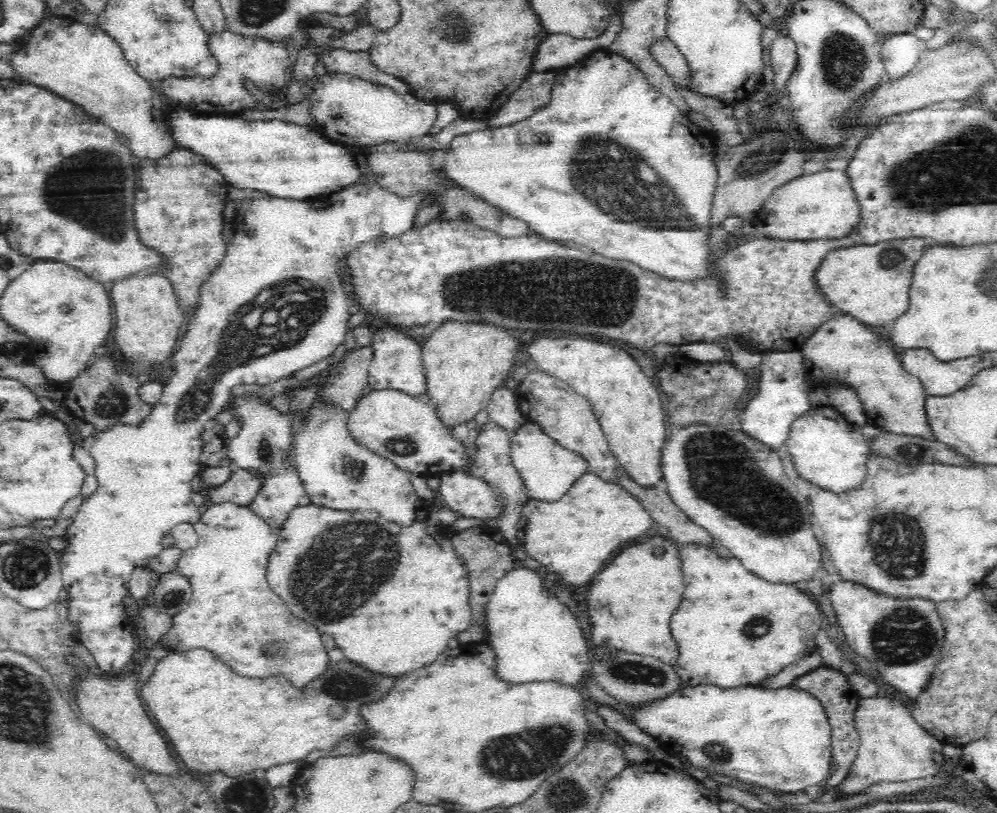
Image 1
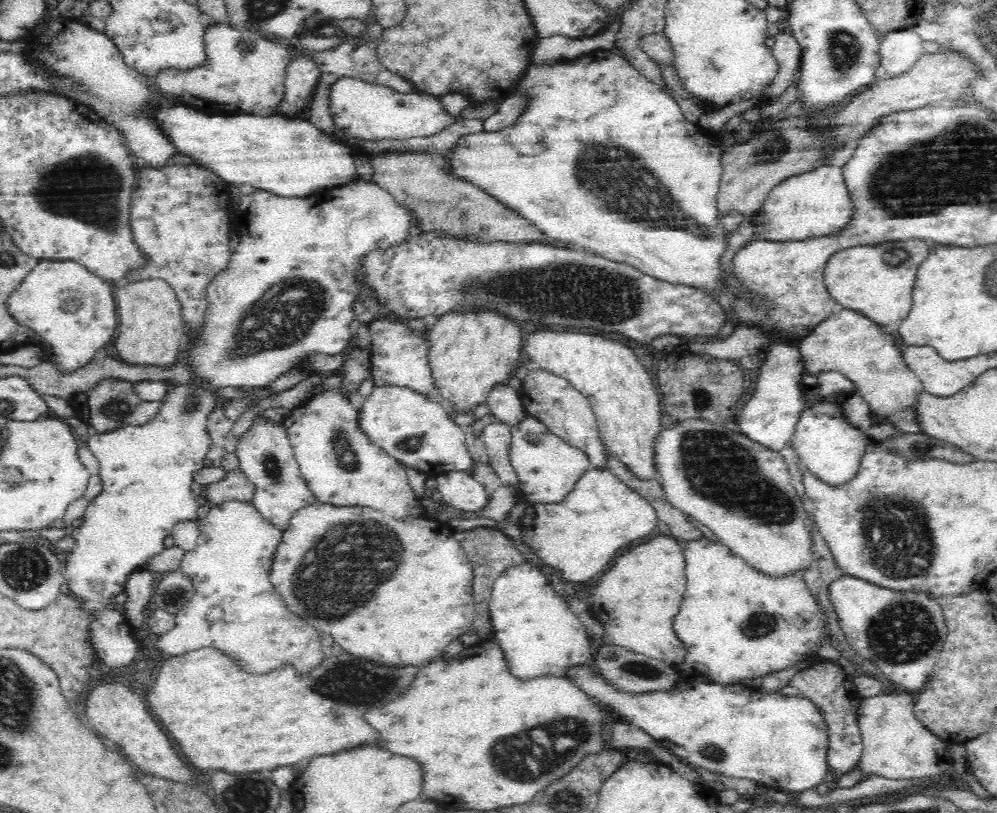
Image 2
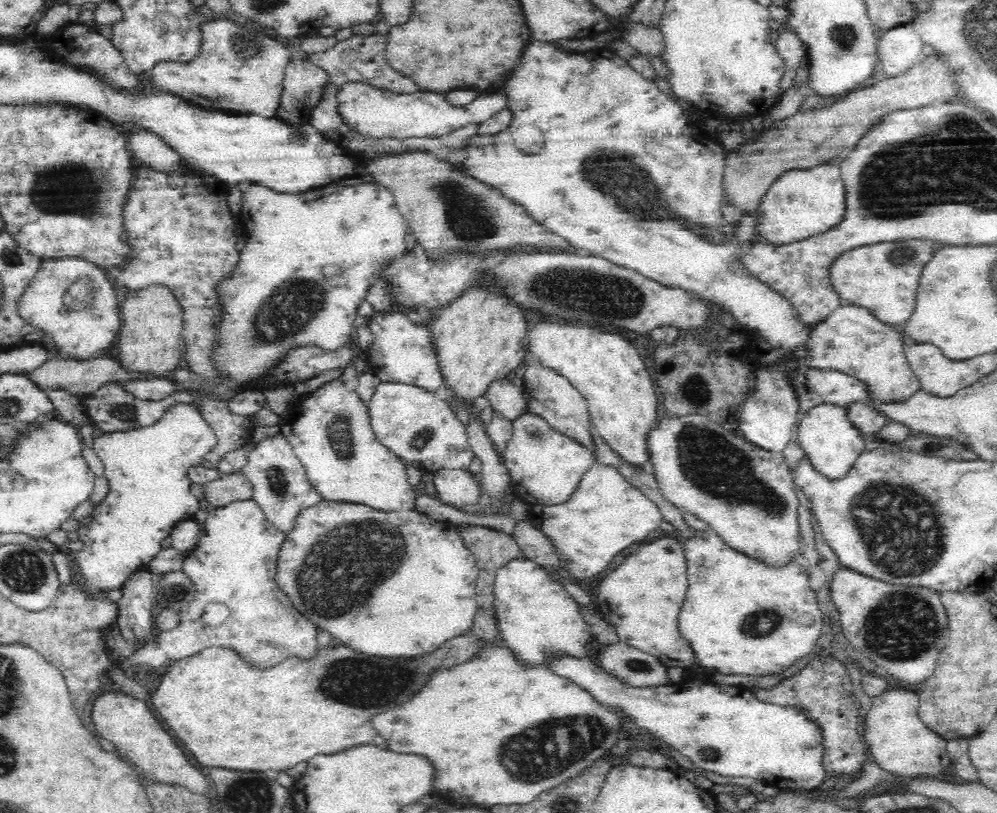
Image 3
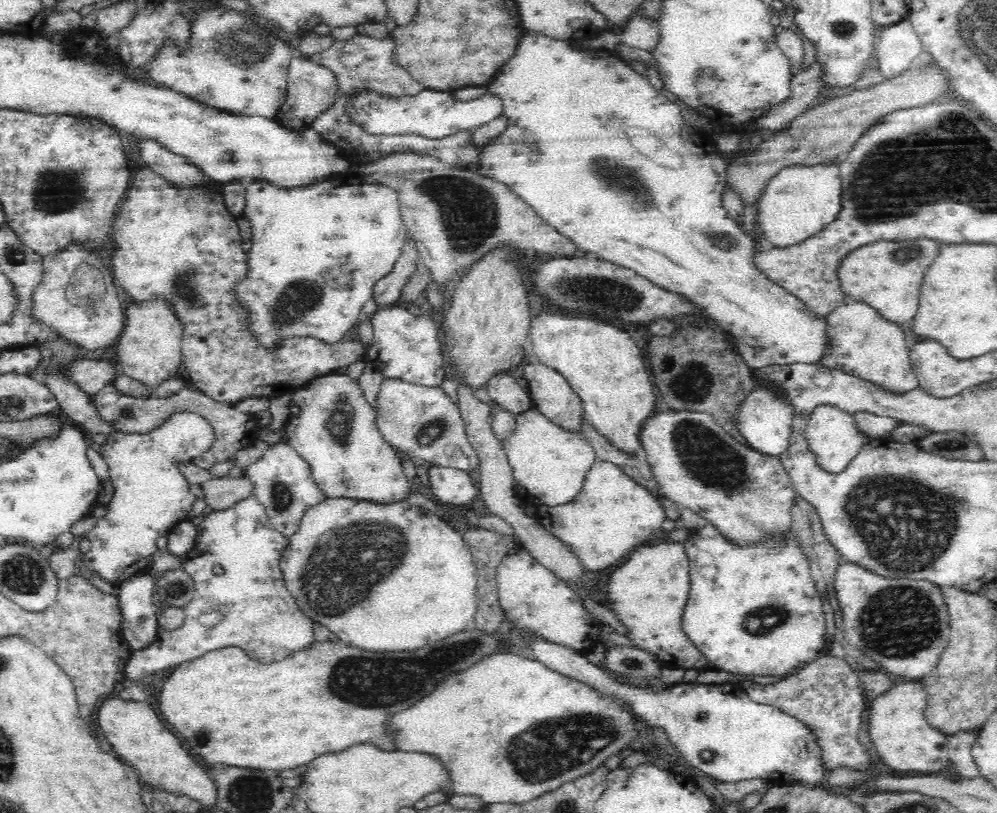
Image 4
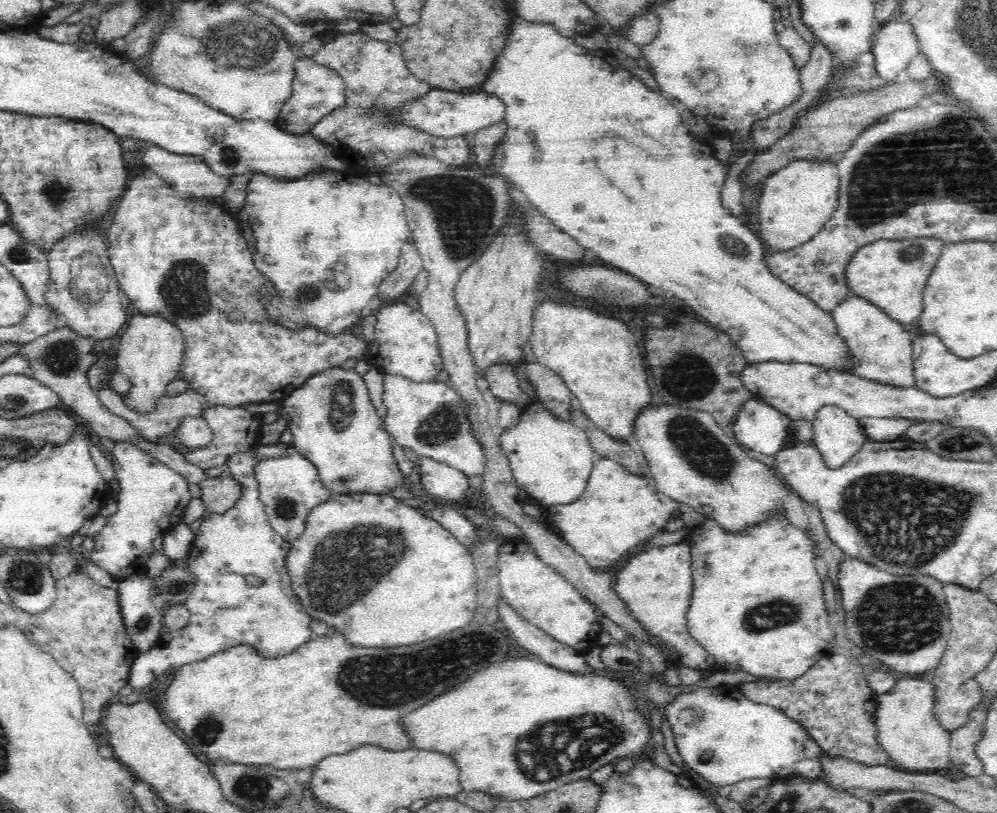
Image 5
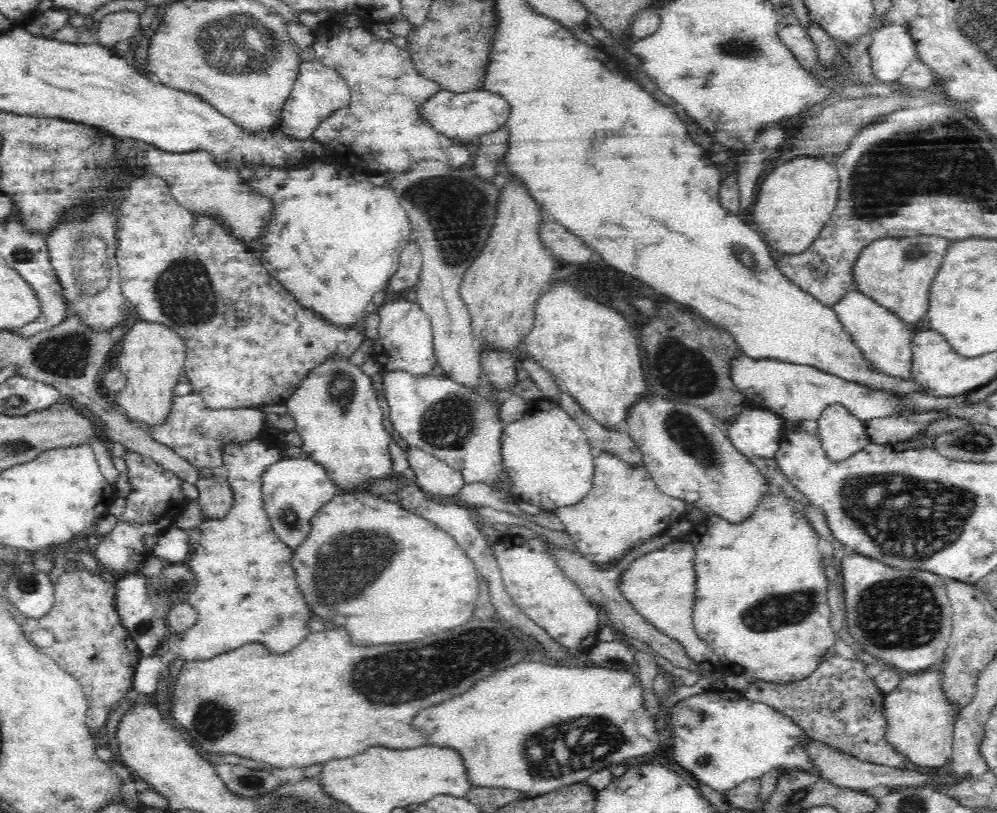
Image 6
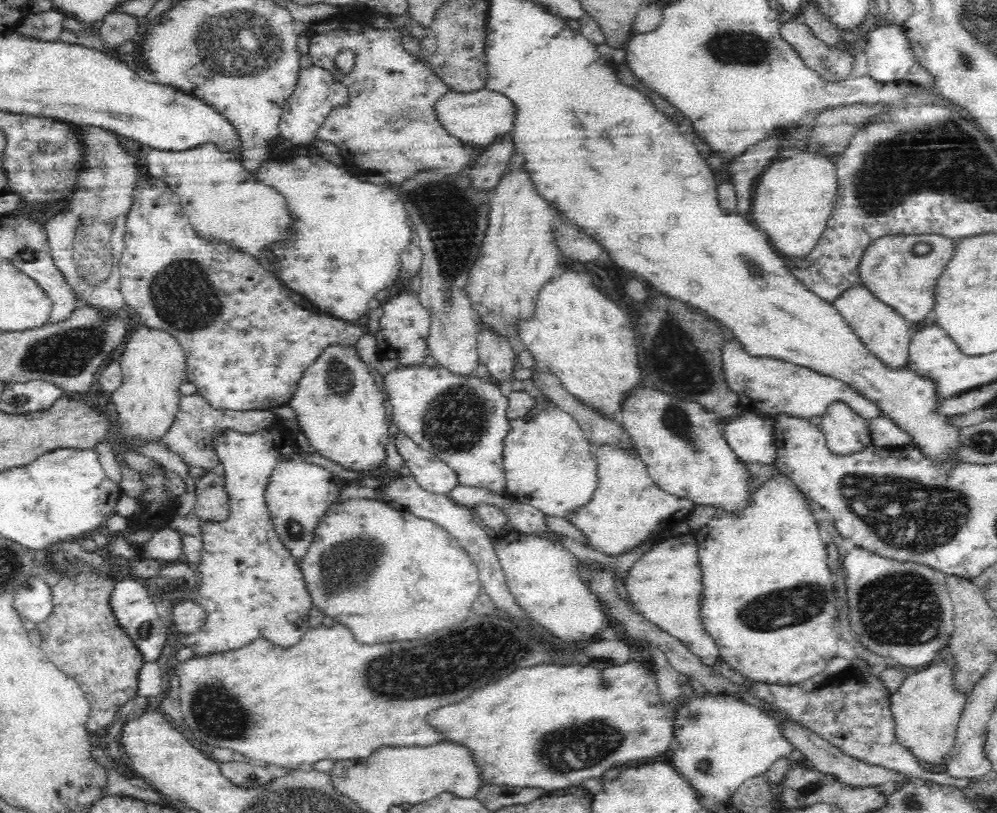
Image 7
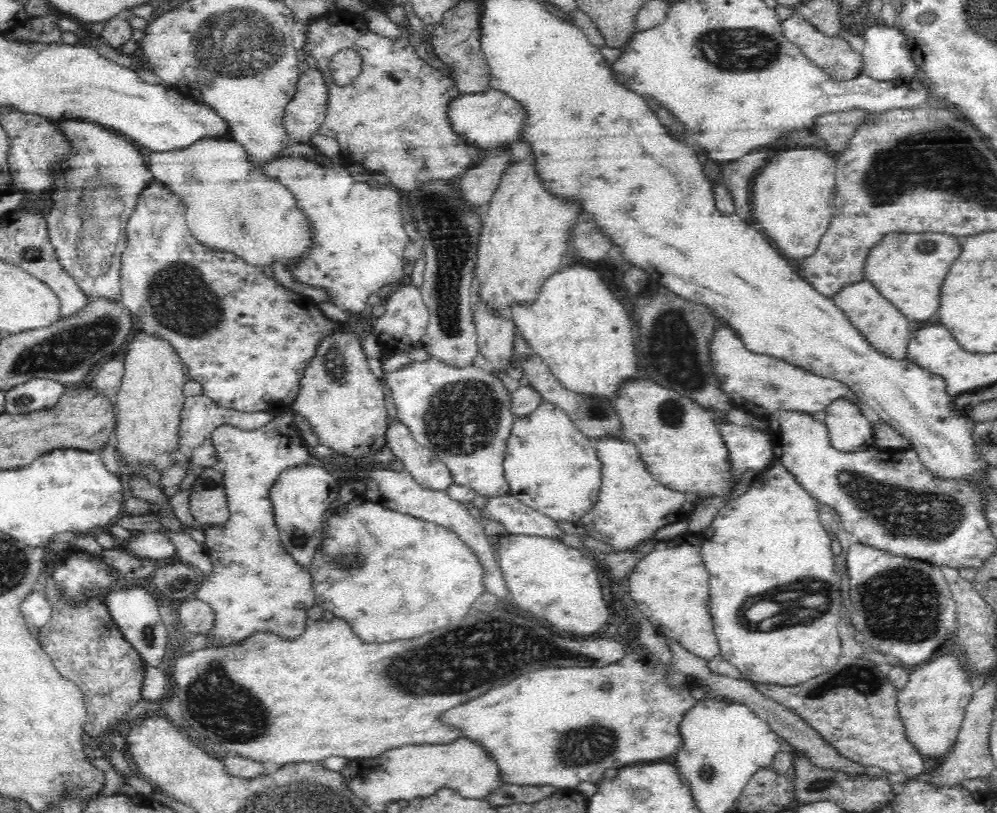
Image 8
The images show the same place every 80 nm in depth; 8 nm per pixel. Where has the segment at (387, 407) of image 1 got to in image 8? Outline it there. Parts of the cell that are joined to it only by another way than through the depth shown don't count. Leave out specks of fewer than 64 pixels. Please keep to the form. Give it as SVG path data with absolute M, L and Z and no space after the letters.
M429 357L424 361L413 361L409 364L402 366L393 372L385 372L383 377L383 385L390 389L390 394L392 394L392 400L394 400L394 406L396 406L395 418L401 422L409 430L409 433L414 437L414 440L425 446L427 449L431 449L434 453L435 458L438 458L441 462L452 471L452 476L454 477L455 484L460 486L467 486L476 491L478 494L485 497L504 496L509 494L509 486L505 477L505 470L503 467L503 460L505 455L505 446L507 445L507 440L509 434L512 430L513 422L516 418L512 418L511 413L511 396L510 392L506 390L500 379L500 374L494 373L492 370L482 370L481 368L476 368L474 365L466 366L466 368L452 368L442 361L437 360L437 358Z

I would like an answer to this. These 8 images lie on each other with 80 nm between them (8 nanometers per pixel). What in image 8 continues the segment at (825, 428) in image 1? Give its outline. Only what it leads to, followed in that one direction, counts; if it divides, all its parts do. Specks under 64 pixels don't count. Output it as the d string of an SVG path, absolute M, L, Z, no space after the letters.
M847 398L835 400L825 411L824 423L832 448L848 453L873 445L873 425Z

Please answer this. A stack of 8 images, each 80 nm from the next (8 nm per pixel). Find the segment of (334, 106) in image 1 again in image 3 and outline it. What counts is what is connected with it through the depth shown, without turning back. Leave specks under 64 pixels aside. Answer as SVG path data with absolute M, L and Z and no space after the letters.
M345 82L336 93L337 110L340 119L353 133L372 139L397 138L404 140L412 137L440 137L457 127L470 122L486 122L507 107L504 92L482 94L471 104L464 107L450 106L442 93L416 91L413 94L401 94L376 88L364 82Z

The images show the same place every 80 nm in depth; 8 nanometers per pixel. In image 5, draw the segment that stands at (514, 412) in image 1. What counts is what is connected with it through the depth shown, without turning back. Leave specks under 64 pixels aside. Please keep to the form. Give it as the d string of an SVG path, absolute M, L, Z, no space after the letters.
M496 365L488 369L485 379L490 383L490 392L498 400L512 404L521 411L534 402L519 386L519 379L514 374L512 365Z

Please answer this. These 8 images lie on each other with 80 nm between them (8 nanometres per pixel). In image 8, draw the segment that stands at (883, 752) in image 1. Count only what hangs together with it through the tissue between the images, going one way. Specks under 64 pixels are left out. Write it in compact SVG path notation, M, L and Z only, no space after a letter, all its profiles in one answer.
M952 654L940 656L909 674L906 686L897 693L897 715L902 719L905 740L924 759L940 756L938 760L942 760L950 752L964 722L965 708L973 690L967 674L961 672L960 659Z

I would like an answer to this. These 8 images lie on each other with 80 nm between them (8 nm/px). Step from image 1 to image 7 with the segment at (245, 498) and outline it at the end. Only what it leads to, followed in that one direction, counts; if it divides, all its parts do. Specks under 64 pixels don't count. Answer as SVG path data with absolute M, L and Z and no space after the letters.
M205 472L195 482L195 508L193 512L202 522L220 522L229 517L230 497L225 489L224 476Z

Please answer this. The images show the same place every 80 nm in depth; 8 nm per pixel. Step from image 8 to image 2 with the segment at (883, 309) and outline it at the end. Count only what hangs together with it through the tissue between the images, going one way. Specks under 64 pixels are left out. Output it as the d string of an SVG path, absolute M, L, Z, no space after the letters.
M843 308L820 322L799 344L806 375L839 372L868 403L874 424L889 424L899 434L921 434L918 419L918 396L924 391L923 382L905 364L902 351L894 337L883 333L880 325L870 322L855 310Z

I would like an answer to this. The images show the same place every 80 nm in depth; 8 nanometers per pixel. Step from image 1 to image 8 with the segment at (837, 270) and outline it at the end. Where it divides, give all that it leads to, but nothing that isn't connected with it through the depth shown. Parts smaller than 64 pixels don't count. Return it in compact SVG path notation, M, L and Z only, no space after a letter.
M888 234L869 250L863 266L865 280L909 321L928 320L938 310L940 282L944 280L948 266L960 254L960 242L960 238L948 234Z

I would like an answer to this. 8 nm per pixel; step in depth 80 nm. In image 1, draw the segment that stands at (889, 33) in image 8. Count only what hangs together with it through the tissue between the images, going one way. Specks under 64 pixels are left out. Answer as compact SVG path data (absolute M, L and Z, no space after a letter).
M913 33L894 34L881 44L882 62L890 80L906 76L919 61L923 43Z

